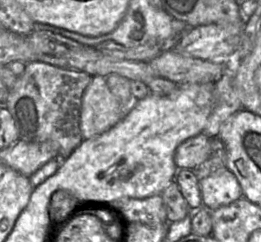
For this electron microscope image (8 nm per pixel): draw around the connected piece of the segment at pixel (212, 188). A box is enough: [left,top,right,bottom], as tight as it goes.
[199,168,243,211]

